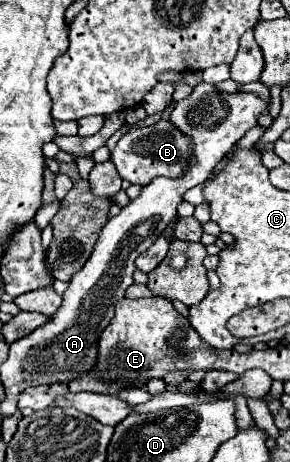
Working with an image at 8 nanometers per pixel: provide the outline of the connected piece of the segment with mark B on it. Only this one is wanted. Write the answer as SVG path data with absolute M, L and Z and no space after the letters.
M161 119L153 127L131 129L129 133L125 133L117 141L115 149L111 151L111 161L113 161L115 169L117 169L117 173L125 181L137 183L137 185L147 185L159 175L163 175L163 177L179 177L185 171L185 167L189 165L189 159L191 159L191 139L183 137L183 133L177 131L165 119Z

